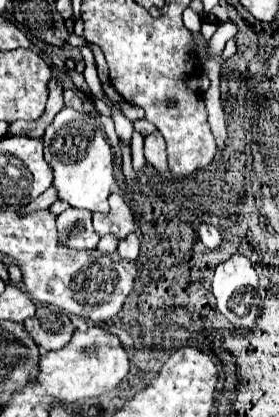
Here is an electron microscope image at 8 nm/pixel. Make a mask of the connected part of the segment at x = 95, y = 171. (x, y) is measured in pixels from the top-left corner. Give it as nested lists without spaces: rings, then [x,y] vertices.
[[[64,107],[44,133],[44,157],[54,169],[58,199],[64,199],[70,207],[108,213],[108,195],[114,187],[112,147],[106,141],[98,115]]]

